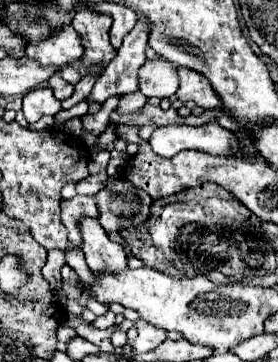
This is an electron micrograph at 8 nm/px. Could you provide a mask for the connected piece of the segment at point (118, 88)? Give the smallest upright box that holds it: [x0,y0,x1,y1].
[64,16,148,122]

